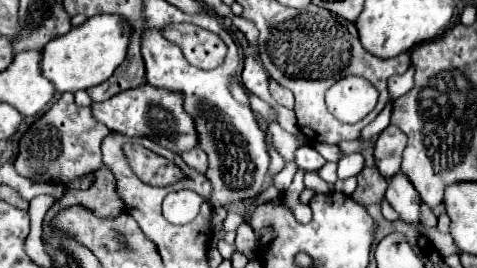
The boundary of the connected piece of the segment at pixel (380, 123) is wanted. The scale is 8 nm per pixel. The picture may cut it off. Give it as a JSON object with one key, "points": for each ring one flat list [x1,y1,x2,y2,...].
{"points":[[390,105,362,131,362,139,368,139,368,137,372,137,372,135,376,135,376,131,382,131,382,129,386,129,388,127,388,123,390,123]]}

